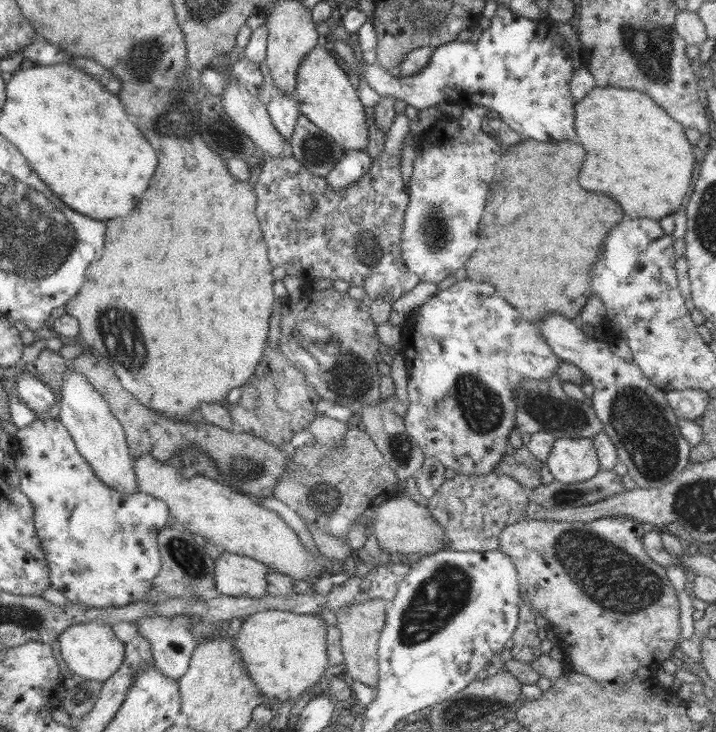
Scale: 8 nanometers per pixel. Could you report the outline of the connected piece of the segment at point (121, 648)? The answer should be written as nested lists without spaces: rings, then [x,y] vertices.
[[[100,621],[76,623],[60,633],[60,652],[72,674],[103,683],[120,668],[125,657],[125,646],[114,634],[111,625]]]

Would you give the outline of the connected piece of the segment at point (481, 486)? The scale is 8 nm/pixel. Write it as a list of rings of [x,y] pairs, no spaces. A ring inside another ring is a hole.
[[[456,474],[428,499],[426,509],[449,540],[441,550],[486,552],[499,549],[499,536],[506,526],[526,519],[528,504],[523,488],[510,476]]]

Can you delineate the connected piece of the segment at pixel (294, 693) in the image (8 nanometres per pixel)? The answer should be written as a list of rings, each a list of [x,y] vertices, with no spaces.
[[[265,610],[248,615],[235,634],[235,645],[252,682],[270,700],[295,700],[316,686],[328,665],[326,628],[319,614]]]

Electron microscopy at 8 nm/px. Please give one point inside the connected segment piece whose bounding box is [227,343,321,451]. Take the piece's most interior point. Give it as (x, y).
(277, 401)

